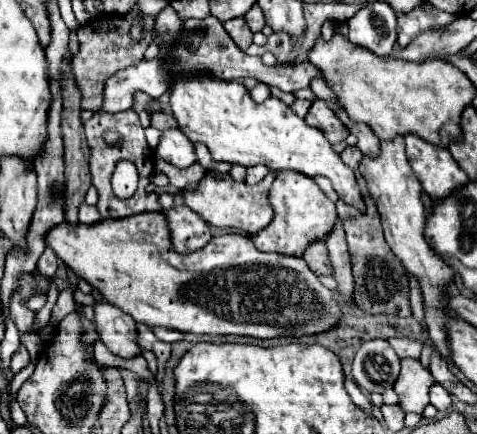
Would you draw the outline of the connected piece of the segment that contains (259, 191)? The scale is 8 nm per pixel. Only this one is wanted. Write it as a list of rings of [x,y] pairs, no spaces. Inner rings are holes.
[[[207,172],[197,188],[193,190],[183,190],[183,202],[197,212],[207,224],[211,226],[219,226],[219,228],[243,228],[249,234],[255,234],[257,230],[265,228],[271,218],[273,218],[273,210],[267,202],[267,192],[271,188],[273,182],[273,172],[269,172],[259,184],[251,186],[245,182],[235,182],[229,174],[219,174],[219,172]]]

